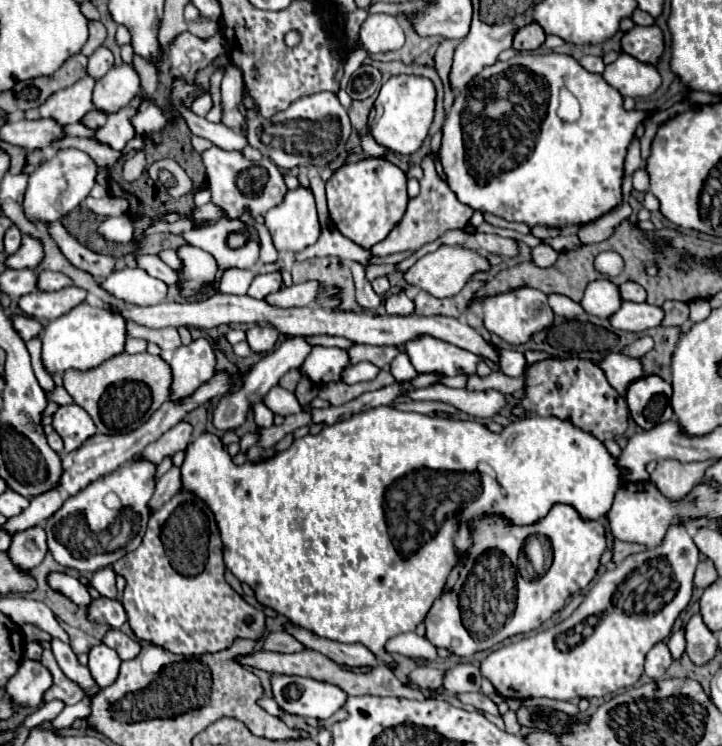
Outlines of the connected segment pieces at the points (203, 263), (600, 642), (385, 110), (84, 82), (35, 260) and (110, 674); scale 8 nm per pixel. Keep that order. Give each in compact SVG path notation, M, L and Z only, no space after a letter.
M183 246L177 254L183 260L183 272L179 274L181 294L183 296L205 294L207 292L205 284L211 284L217 274L217 262L213 260L213 256L195 246Z
M687 526L669 528L665 540L657 548L631 554L615 570L605 572L565 622L491 652L481 662L481 674L493 682L501 696L517 700L531 696L545 696L555 700L595 698L607 696L625 686L633 686L643 674L645 654L655 642L667 640L675 618L689 604L697 564L699 552Z
M401 74L389 78L375 100L375 106L369 114L369 132L371 136L387 146L395 154L413 154L421 148L435 116L435 98L437 90L433 80L415 74Z
M85 76L73 86L63 88L61 92L55 92L53 96L49 96L45 104L41 104L37 110L29 110L25 116L29 120L55 118L63 126L79 122L87 112L95 110L93 98L91 98L93 86L95 86L95 78Z
M23 236L23 242L21 242L21 248L13 254L13 256L7 256L7 264L9 268L37 268L45 258L45 252L43 252L43 242L39 238L33 238L33 236Z
M99 644L99 646L91 648L89 670L91 670L91 676L97 680L97 684L101 688L107 688L117 680L119 666L121 666L121 660L119 660L117 652L111 650L109 646Z

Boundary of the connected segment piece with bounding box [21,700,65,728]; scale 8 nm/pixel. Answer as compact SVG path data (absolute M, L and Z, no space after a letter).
M53 700L53 702L49 702L49 704L43 704L43 706L39 706L33 714L29 714L29 716L21 722L21 726L33 728L33 726L37 726L37 724L43 724L43 722L47 722L47 720L53 720L53 718L59 716L59 712L61 712L63 708L65 708L65 704L61 704L61 700Z

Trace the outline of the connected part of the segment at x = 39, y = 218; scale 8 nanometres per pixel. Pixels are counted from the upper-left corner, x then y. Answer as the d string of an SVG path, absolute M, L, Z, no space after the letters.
M65 148L59 150L51 160L43 162L31 176L29 184L25 190L25 202L23 210L33 222L49 222L49 220L59 220L73 208L77 208L91 192L95 186L97 178L97 164L95 160L81 150L75 148Z

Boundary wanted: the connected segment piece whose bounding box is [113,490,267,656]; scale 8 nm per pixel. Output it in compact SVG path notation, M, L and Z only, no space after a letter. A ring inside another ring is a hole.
M181 490L173 500L153 512L141 546L119 558L113 570L127 580L121 604L127 610L135 636L173 654L201 656L205 652L221 652L233 646L237 638L259 642L267 632L265 612L247 604L225 582L223 544L215 516L189 490ZM245 616L253 616L255 622L247 626Z

